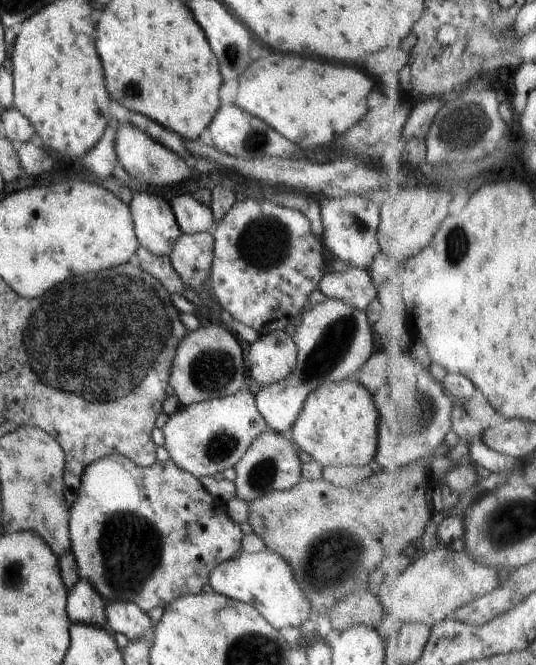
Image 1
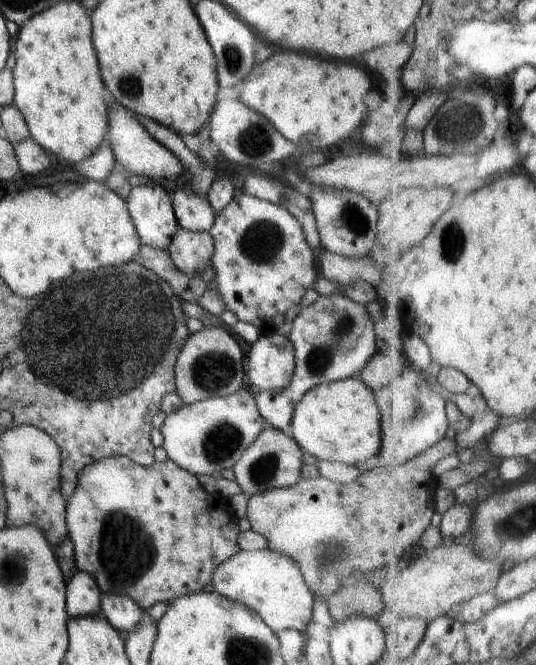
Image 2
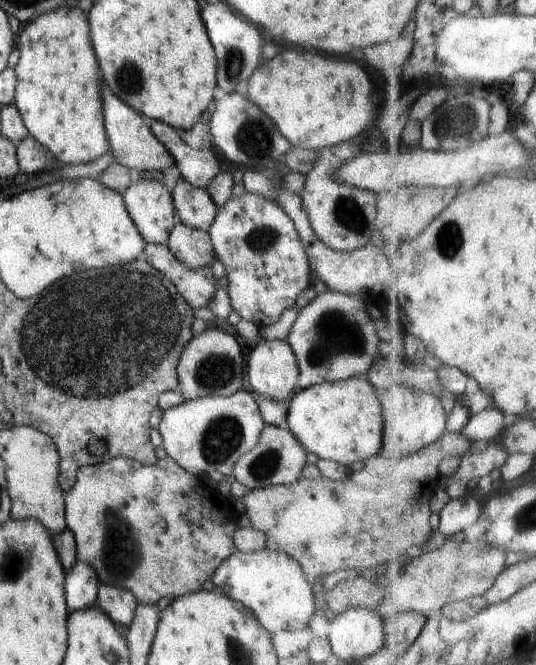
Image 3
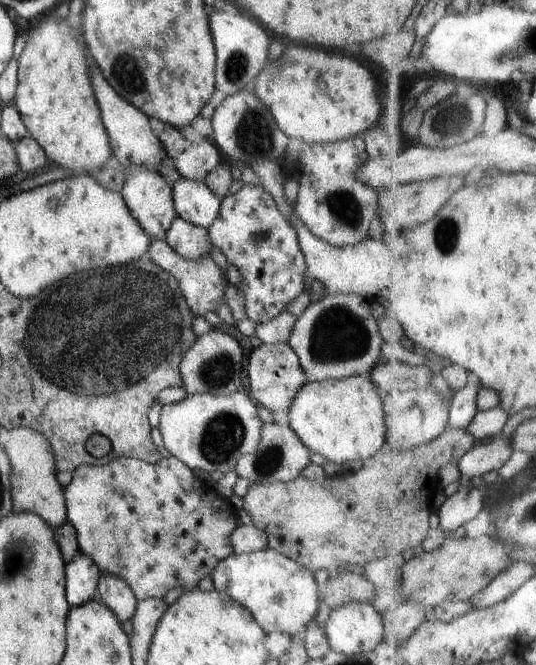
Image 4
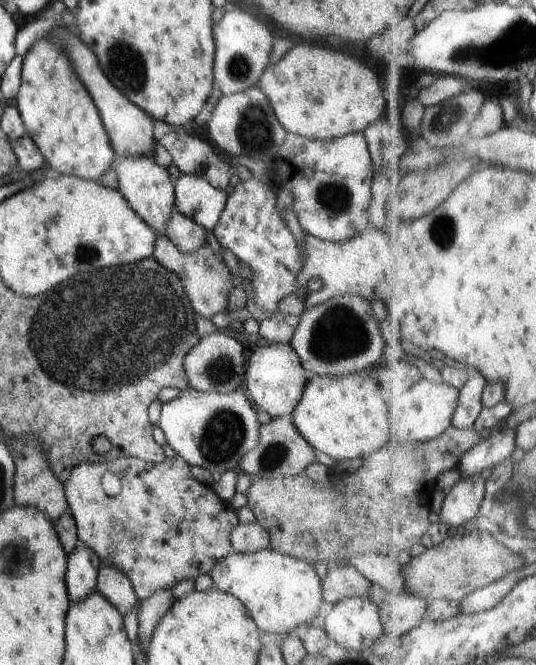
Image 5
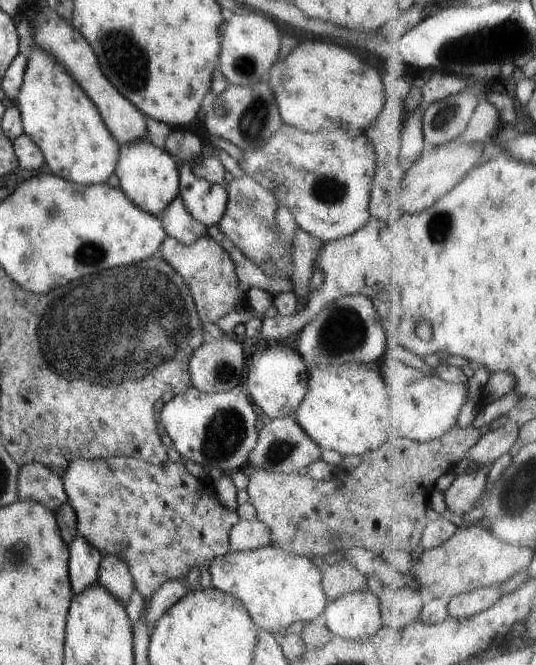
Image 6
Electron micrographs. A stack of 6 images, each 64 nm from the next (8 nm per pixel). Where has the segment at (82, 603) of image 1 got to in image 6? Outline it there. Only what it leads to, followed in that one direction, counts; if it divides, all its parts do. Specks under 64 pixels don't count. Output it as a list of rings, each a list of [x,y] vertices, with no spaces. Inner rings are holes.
[[[76,535],[69,546],[70,582],[72,590],[78,594],[97,583],[98,569],[102,562],[101,552],[90,546],[84,538]]]

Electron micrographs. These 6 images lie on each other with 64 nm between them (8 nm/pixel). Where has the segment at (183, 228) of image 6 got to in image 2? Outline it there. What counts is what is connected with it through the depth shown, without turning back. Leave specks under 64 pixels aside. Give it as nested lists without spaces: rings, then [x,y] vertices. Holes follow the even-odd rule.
[[[178,225],[167,251],[174,266],[182,274],[194,278],[210,266],[214,249],[213,238],[209,232],[188,232]]]

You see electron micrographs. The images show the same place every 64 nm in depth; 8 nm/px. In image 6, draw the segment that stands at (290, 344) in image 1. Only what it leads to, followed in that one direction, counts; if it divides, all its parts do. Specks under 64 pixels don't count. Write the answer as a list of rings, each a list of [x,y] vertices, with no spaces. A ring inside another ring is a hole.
[[[273,342],[256,351],[249,359],[245,368],[242,390],[251,399],[251,402],[260,407],[269,419],[294,416],[294,411],[300,406],[308,391],[311,380],[310,371],[296,350]]]

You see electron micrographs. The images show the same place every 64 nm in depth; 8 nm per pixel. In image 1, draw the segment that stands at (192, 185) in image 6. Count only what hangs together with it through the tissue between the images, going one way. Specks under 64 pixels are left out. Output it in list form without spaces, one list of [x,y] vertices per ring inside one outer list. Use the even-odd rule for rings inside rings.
[[[180,194],[172,198],[170,206],[184,234],[206,233],[214,228],[214,216],[210,208],[195,200],[191,194]]]

